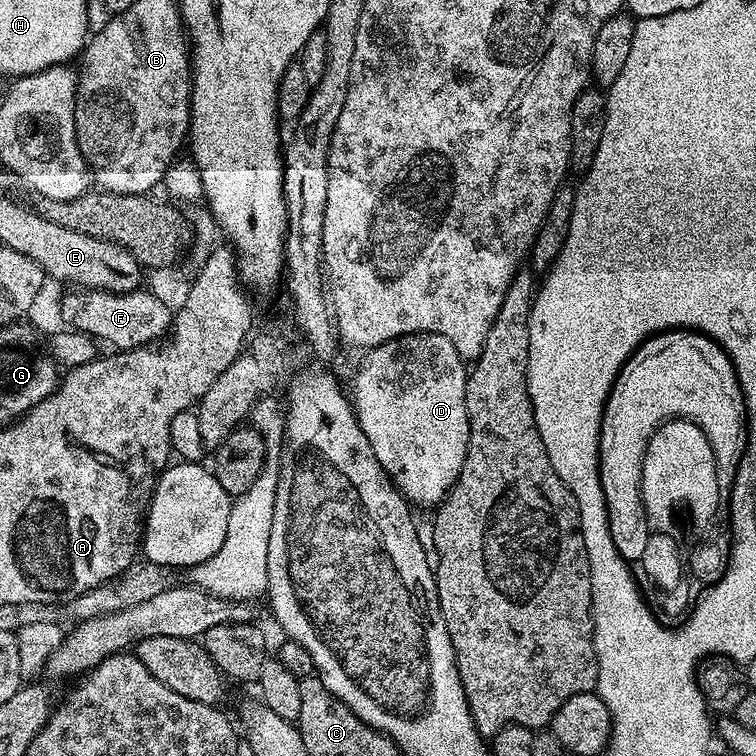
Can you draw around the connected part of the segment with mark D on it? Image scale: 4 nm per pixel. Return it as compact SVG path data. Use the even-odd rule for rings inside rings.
M415 332L409 336L400 336L397 340L391 340L371 349L365 356L368 357L361 362L360 369L357 370L356 377L352 380L352 392L350 388L350 401L353 411L356 413L356 421L362 426L362 434L366 434L366 438L370 442L370 450L374 450L374 458L378 458L382 470L391 476L393 484L400 489L405 500L413 505L439 505L454 486L454 482L462 470L462 462L466 462L468 435L470 434L470 422L466 414L466 382L469 373L466 362L458 354L458 350L454 350L454 345L448 339L442 338L442 334L434 334L433 332Z

